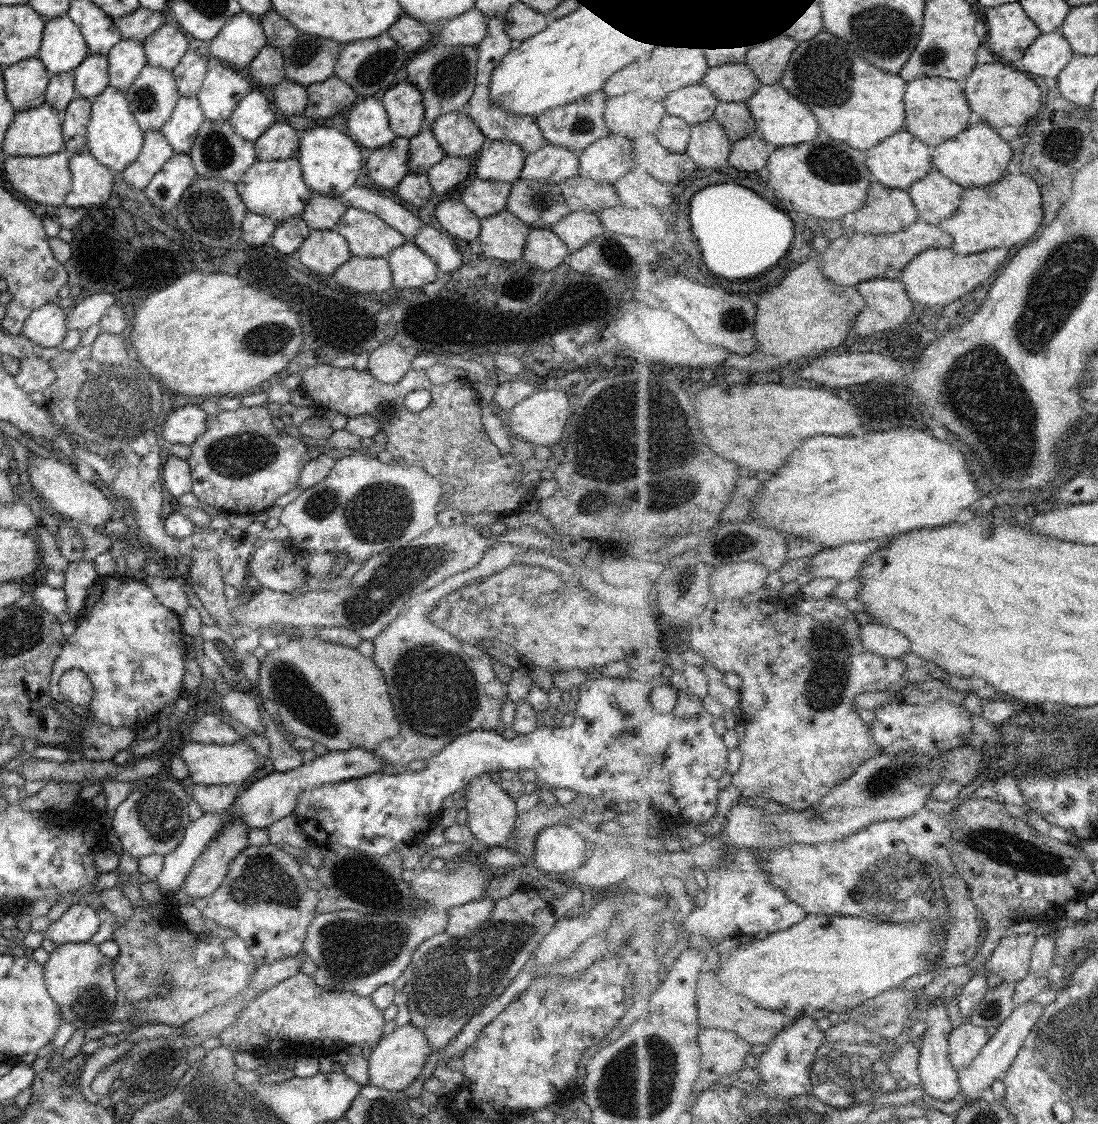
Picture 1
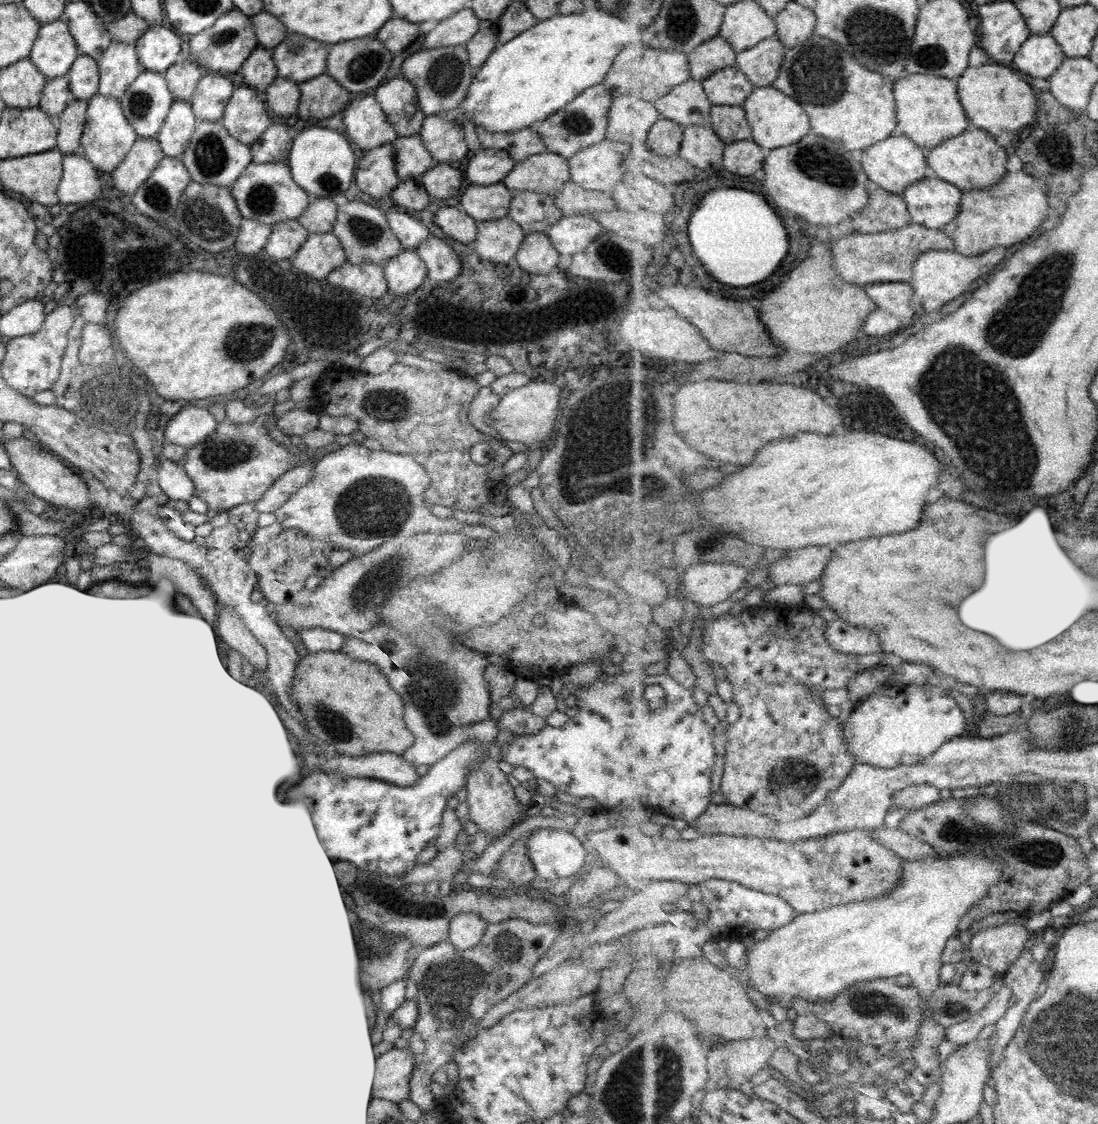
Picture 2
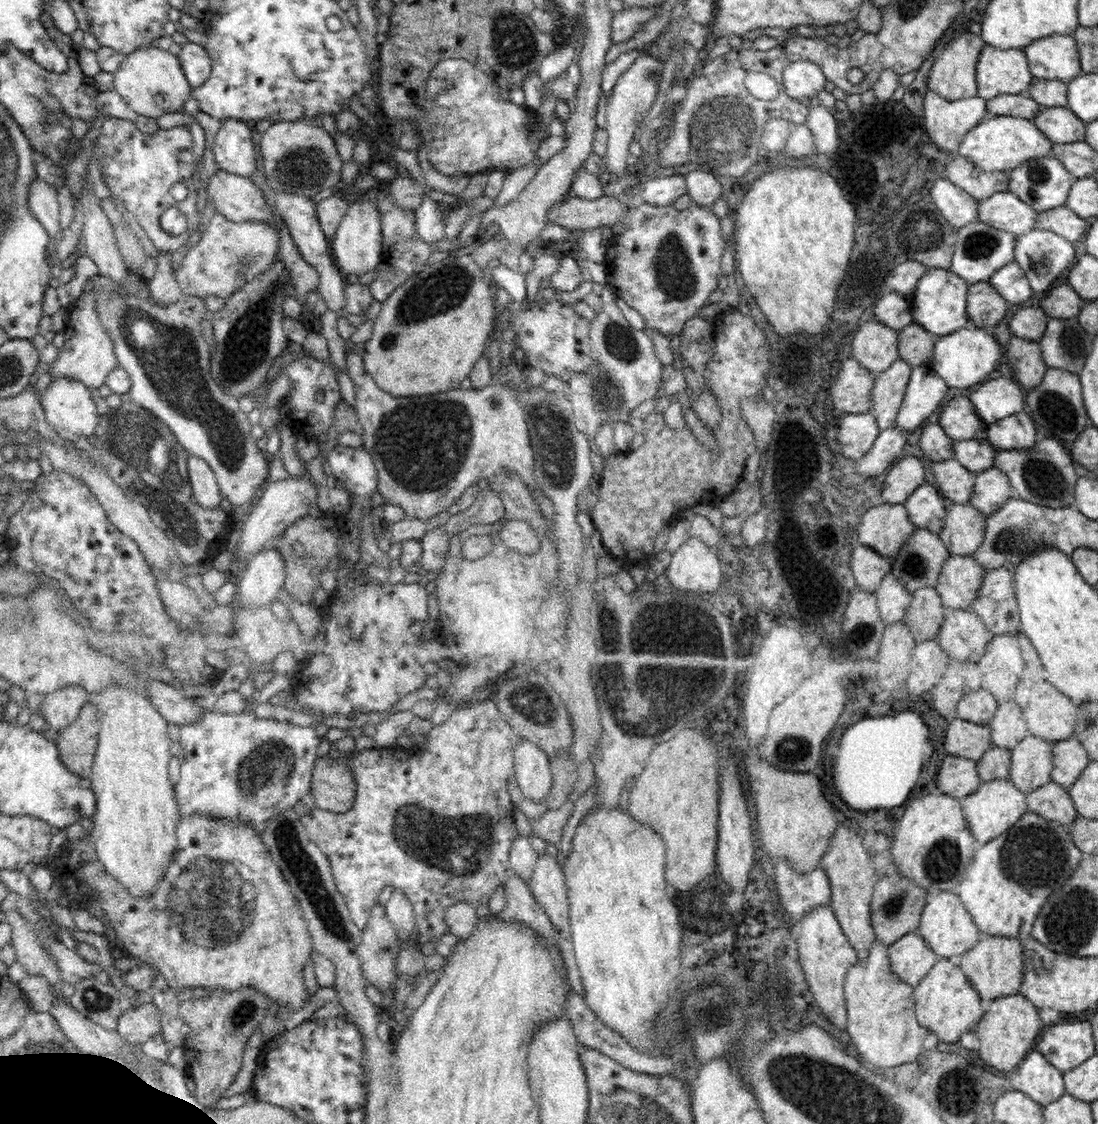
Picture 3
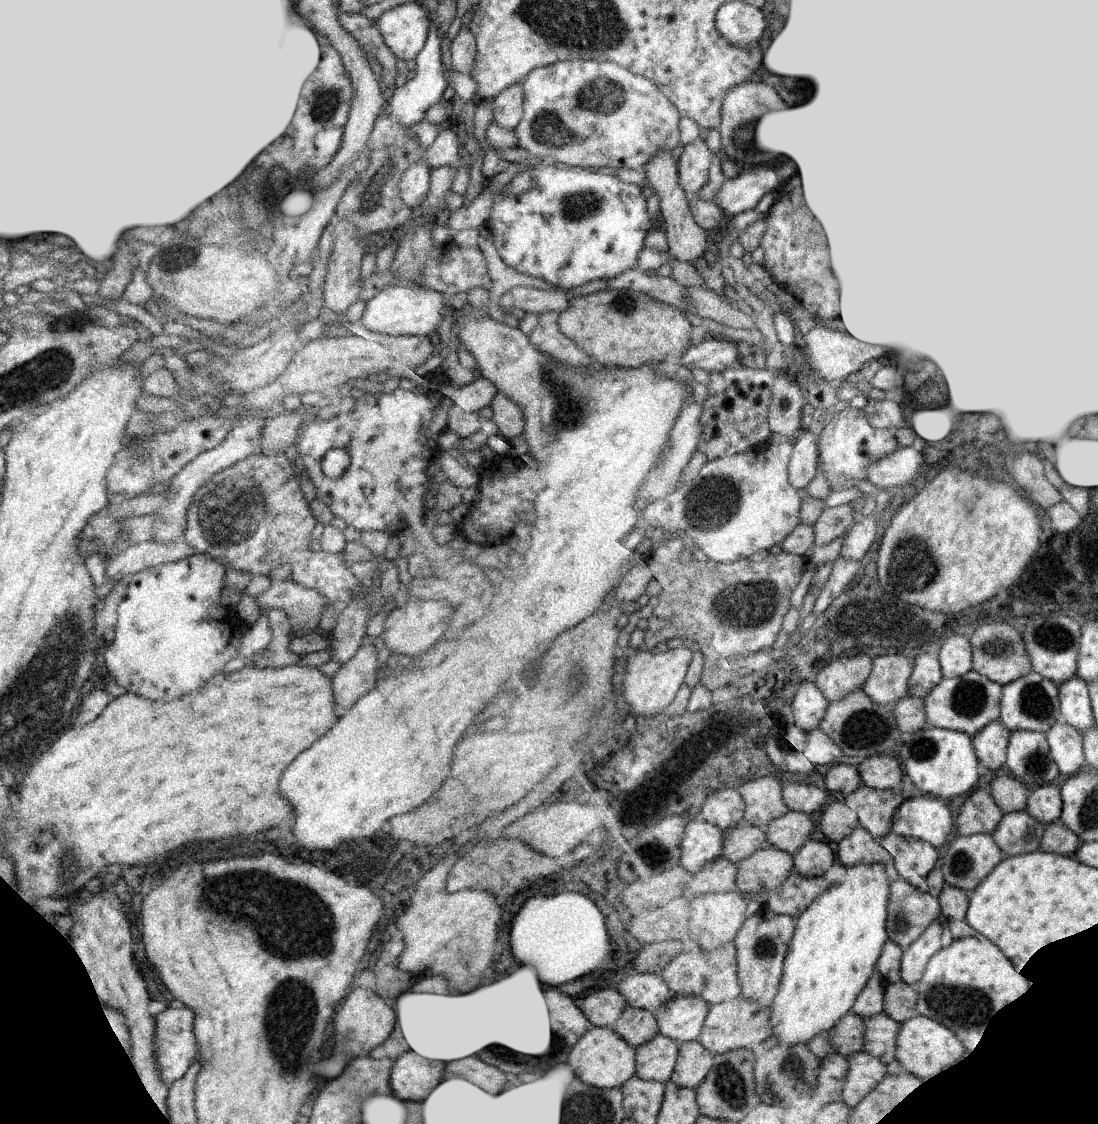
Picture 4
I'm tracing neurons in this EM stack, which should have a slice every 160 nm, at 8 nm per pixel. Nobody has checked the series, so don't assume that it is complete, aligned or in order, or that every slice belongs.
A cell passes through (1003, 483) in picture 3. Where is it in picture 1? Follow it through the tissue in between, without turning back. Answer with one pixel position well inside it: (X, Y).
(456, 133)

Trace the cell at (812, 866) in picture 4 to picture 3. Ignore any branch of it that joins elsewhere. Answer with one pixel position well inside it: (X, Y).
(964, 529)

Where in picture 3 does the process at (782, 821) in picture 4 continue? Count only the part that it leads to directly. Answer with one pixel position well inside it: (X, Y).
(926, 510)

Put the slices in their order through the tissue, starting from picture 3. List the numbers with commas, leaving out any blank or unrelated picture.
3, 1, 2, 4

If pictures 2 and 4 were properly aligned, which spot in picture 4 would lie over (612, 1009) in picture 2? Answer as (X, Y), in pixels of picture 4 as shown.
(252, 216)

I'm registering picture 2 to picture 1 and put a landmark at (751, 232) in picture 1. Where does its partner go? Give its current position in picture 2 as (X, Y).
(745, 227)

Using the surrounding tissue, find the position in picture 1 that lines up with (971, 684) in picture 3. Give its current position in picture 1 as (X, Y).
(655, 136)

